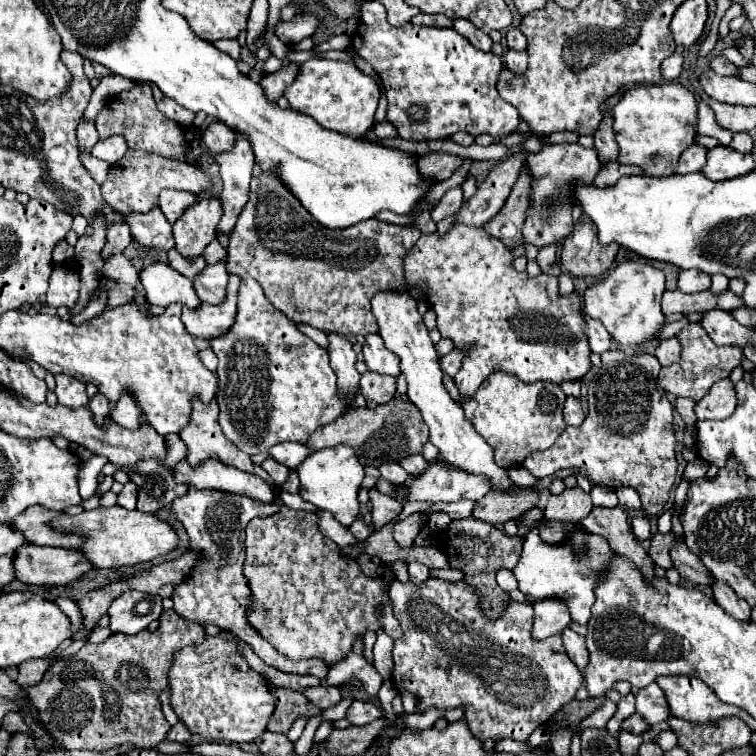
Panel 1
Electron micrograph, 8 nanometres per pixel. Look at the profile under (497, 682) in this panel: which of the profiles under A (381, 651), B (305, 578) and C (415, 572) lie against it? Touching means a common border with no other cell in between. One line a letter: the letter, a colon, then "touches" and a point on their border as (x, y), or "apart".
A: touches (392, 659)
B: touches (394, 615)
C: touches (418, 583)

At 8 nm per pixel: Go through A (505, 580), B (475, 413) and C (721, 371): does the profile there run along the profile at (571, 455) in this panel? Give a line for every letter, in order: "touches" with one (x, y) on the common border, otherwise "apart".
A: apart
B: touches (544, 449)
C: touches (659, 382)

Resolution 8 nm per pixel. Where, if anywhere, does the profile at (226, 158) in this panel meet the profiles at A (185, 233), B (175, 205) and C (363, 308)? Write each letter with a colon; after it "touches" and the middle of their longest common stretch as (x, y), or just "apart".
A: touches (221, 214)
B: apart
C: touches (243, 206)

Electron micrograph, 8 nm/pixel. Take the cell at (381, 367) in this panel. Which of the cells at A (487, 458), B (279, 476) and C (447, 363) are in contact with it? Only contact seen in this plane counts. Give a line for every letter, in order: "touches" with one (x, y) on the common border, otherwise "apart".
A: touches (390, 351)
B: apart
C: apart

